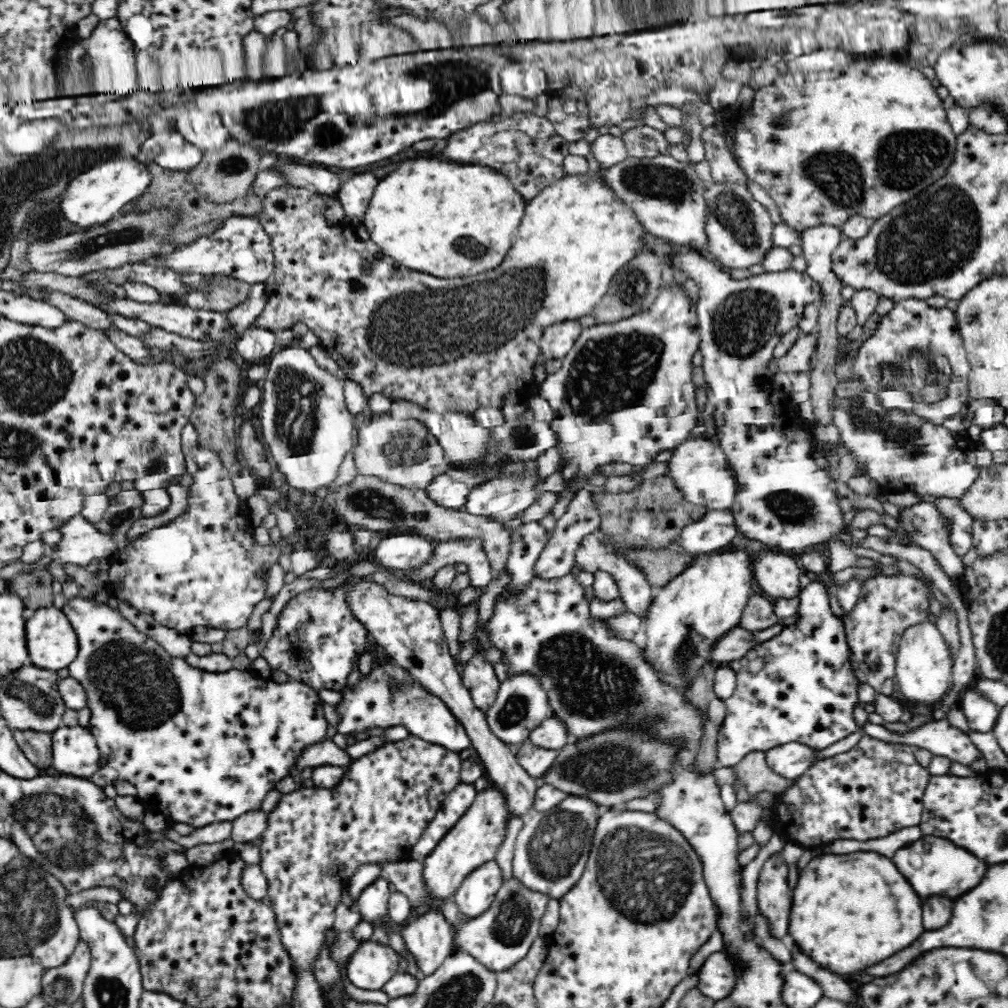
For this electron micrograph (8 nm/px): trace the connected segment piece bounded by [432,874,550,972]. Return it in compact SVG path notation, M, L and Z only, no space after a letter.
M510 874L503 877L492 906L480 916L460 919L454 898L432 903L438 903L438 910L453 928L455 946L476 957L484 966L498 972L510 968L519 958L524 958L528 954L532 943L539 938L540 917L544 914L549 900L549 896L536 889L530 889L522 879Z

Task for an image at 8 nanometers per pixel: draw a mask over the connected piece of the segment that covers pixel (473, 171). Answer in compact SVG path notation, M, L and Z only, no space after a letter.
M412 160L382 180L362 220L371 241L401 266L436 278L468 278L499 266L526 212L526 199L508 178L484 166Z

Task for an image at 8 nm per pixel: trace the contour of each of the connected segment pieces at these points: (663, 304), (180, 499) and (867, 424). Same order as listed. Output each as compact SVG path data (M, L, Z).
M675 281L672 284L663 282L660 284L659 296L646 313L612 324L597 323L583 328L573 347L563 356L562 368L555 374L548 375L545 382L536 388L538 394L548 400L554 410L549 427L556 436L555 448L560 450L557 466L563 488L555 492L558 497L546 516L534 522L524 522L514 529L512 552L506 568L512 577L508 587L514 587L516 593L524 590L525 584L535 574L534 566L539 554L552 538L558 520L568 511L568 504L580 492L580 486L576 485L578 482L588 482L593 472L611 462L628 462L635 468L644 468L654 462L663 450L674 449L688 439L698 418L696 388L692 383L692 358L700 350L698 304L699 300L690 295L685 285Z
M180 476L172 477L165 486L170 504L151 519L141 519L136 521L134 527L128 530L128 538L132 540L138 533L145 533L148 529L170 525L178 516L186 512L188 508L188 486L180 483Z
M848 377L844 383L837 385L834 402L833 424L838 428L840 441L858 455L858 474L874 478L883 494L913 492L918 495L946 495L960 499L978 478L981 466L974 459L973 452L966 448L965 441L957 442L943 425L929 422L926 424L923 418L920 420L916 416L902 414L898 410L886 410L877 403L876 395L868 392L856 379Z

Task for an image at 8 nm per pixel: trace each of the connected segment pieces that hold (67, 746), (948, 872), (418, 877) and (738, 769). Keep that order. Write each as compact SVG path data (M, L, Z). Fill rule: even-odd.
M62 725L52 736L52 766L64 775L91 780L100 768L101 753L89 728Z
M924 834L918 840L898 849L892 856L892 862L908 878L920 898L926 898L930 894L944 894L950 898L964 895L980 884L990 866L947 838Z
M409 859L403 862L383 863L380 867L382 876L390 880L398 891L406 894L414 910L425 906L426 902L431 902L425 896L422 862Z
M752 752L733 767L736 777L744 781L750 795L760 792L780 794L790 786L790 780L772 772L766 764L765 752Z

